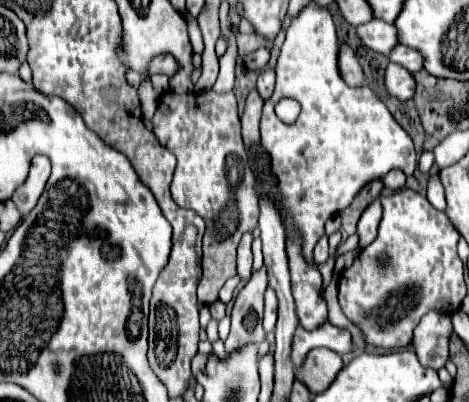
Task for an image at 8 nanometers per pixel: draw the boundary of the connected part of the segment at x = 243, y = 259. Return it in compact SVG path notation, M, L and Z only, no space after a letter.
M245 233L239 247L237 247L237 275L241 279L249 279L251 275L251 263L253 263L253 255L251 255L251 233Z

